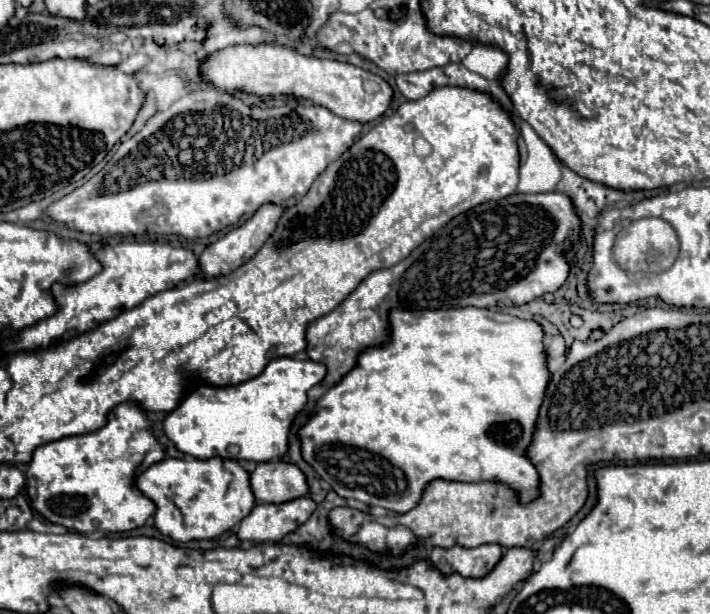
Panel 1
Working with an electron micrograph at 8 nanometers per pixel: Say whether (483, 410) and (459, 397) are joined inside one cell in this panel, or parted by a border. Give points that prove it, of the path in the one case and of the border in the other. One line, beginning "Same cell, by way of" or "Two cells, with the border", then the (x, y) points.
Same cell, by way of (471, 402)

